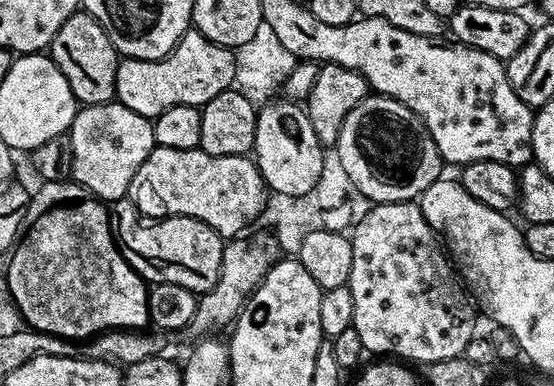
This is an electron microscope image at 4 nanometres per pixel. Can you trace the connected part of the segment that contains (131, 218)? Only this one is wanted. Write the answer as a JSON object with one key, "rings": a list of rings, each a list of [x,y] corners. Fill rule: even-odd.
{"rings":[[[127,196],[120,198],[110,206],[110,221],[112,223],[112,239],[120,249],[120,255],[136,269],[137,275],[145,283],[178,284],[192,291],[197,296],[204,295],[218,283],[219,272],[222,270],[225,239],[220,237],[214,228],[210,228],[202,220],[193,218],[145,218]]]}

